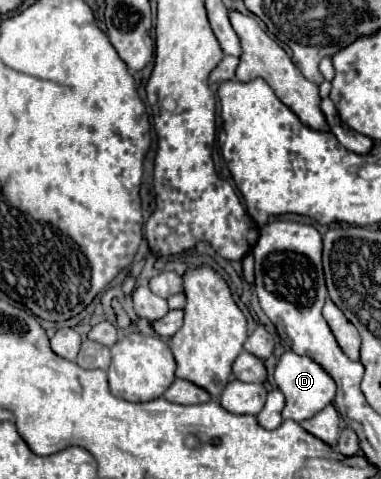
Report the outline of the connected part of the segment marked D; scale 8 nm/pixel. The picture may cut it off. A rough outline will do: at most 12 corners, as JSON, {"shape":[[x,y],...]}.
{"shape":[[285,351],[275,383],[283,419],[303,421],[333,403],[335,381],[311,357]]}

